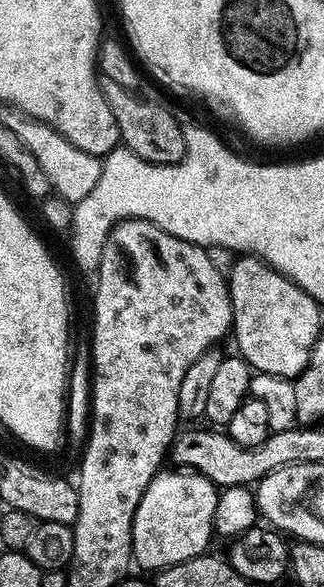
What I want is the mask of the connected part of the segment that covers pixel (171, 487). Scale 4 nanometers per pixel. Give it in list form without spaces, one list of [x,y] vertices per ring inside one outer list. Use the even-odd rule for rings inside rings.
[[[162,469],[147,485],[131,525],[133,562],[159,571],[203,555],[215,528],[218,487],[195,471]]]

